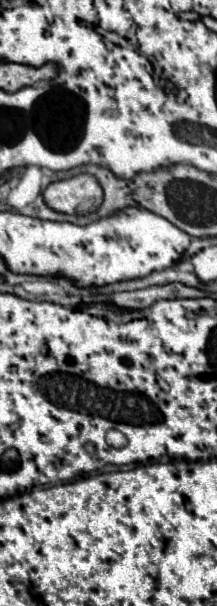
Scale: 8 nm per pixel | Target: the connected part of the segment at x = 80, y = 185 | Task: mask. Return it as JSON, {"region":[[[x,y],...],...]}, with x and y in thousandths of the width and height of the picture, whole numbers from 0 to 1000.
{"region":[[[406,287],[267,297],[203,314],[203,333],[258,350],[406,353],[461,340],[461,304]]]}

